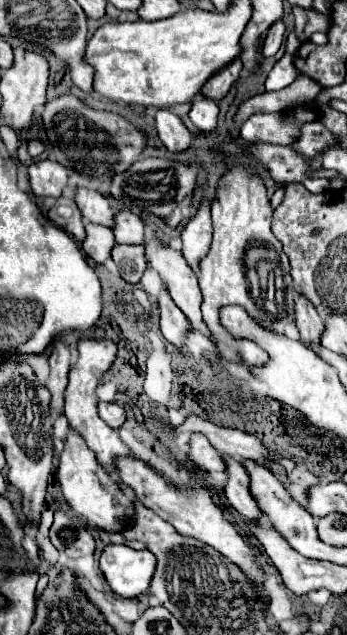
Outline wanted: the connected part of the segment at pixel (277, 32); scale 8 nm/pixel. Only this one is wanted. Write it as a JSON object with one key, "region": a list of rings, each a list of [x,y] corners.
{"region":[[[276,21],[276,23],[270,27],[268,37],[266,37],[266,43],[264,43],[264,51],[262,51],[264,57],[272,57],[272,55],[278,53],[280,45],[284,43],[284,33],[286,33],[286,27],[284,27],[282,21]]]}

